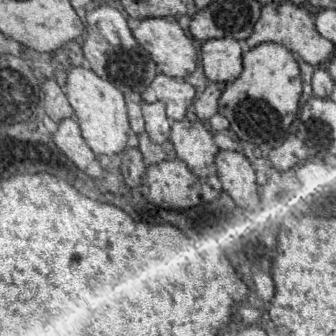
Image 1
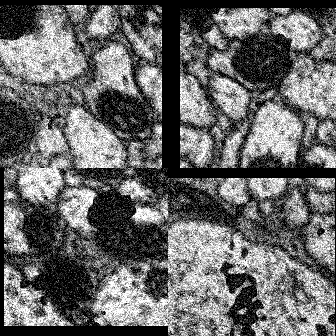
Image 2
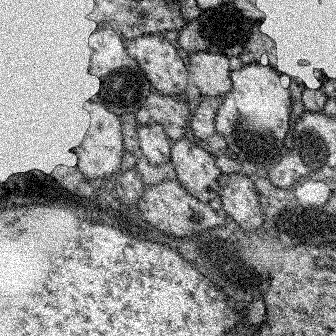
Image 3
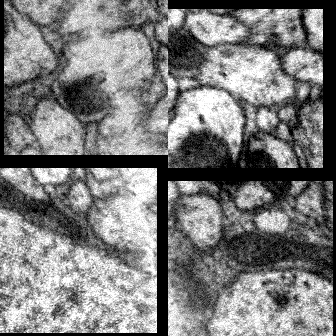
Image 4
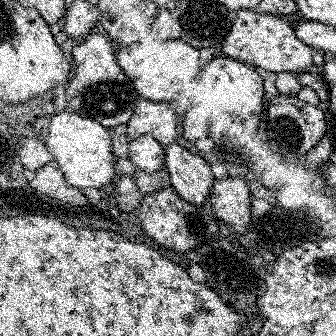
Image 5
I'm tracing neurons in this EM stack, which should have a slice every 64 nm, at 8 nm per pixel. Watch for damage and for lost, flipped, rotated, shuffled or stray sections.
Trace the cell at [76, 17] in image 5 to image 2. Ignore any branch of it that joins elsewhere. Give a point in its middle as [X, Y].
[106, 21]

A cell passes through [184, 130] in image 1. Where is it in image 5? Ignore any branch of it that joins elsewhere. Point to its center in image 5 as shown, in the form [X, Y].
[191, 177]

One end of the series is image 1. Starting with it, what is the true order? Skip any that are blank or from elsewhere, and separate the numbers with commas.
1, 3, 4, 5, 2

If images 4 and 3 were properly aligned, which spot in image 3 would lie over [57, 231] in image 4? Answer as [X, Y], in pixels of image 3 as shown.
[106, 224]

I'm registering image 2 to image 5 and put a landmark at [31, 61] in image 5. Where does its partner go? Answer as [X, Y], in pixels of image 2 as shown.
[51, 53]

